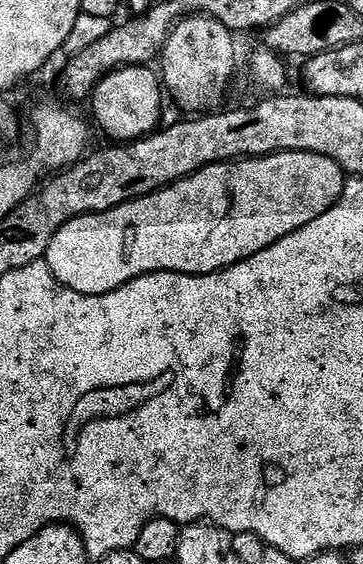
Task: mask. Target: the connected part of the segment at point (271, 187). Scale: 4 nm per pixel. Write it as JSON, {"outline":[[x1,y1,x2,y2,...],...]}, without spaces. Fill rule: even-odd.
{"outline":[[283,151,277,155,237,159,230,163,211,163,208,167,203,167,200,171,195,171,193,175,187,175,185,179,171,183,169,187,163,187,161,191,156,191,152,195,135,199,129,203,123,203,114,209,103,211,97,215,83,215,77,219,71,219,66,225,62,225,62,229,58,229,58,233,54,233,54,237,48,246,46,262,59,283,74,289,74,293,82,293,83,295,110,293,114,289,126,285,132,279,137,279,143,275,152,275,155,271,173,271,183,275,209,275,215,271,223,271,226,267,232,267,244,259,254,257,254,253,262,253,262,249,282,241,282,237,286,237,290,233,310,225,310,221,322,217,322,213,329,211,339,201,340,194,344,192,345,182,346,172,330,157,322,157,318,153]]}

